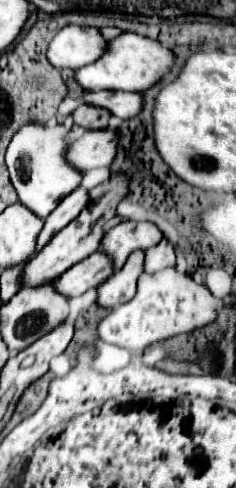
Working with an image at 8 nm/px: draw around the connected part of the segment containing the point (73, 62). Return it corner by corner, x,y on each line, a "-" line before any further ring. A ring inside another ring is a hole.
71,24
55,34
49,44
47,58
55,68
79,70
93,64
107,50
107,40
101,36
99,28

